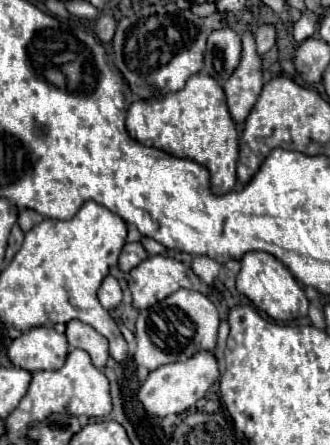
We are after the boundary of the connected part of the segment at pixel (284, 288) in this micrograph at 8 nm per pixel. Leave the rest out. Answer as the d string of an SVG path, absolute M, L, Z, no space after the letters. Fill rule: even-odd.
M248 252L244 254L240 264L242 264L242 270L236 278L236 288L240 294L250 298L258 310L266 312L270 318L280 322L296 320L308 314L308 298L304 290L278 258L274 258L268 252Z

